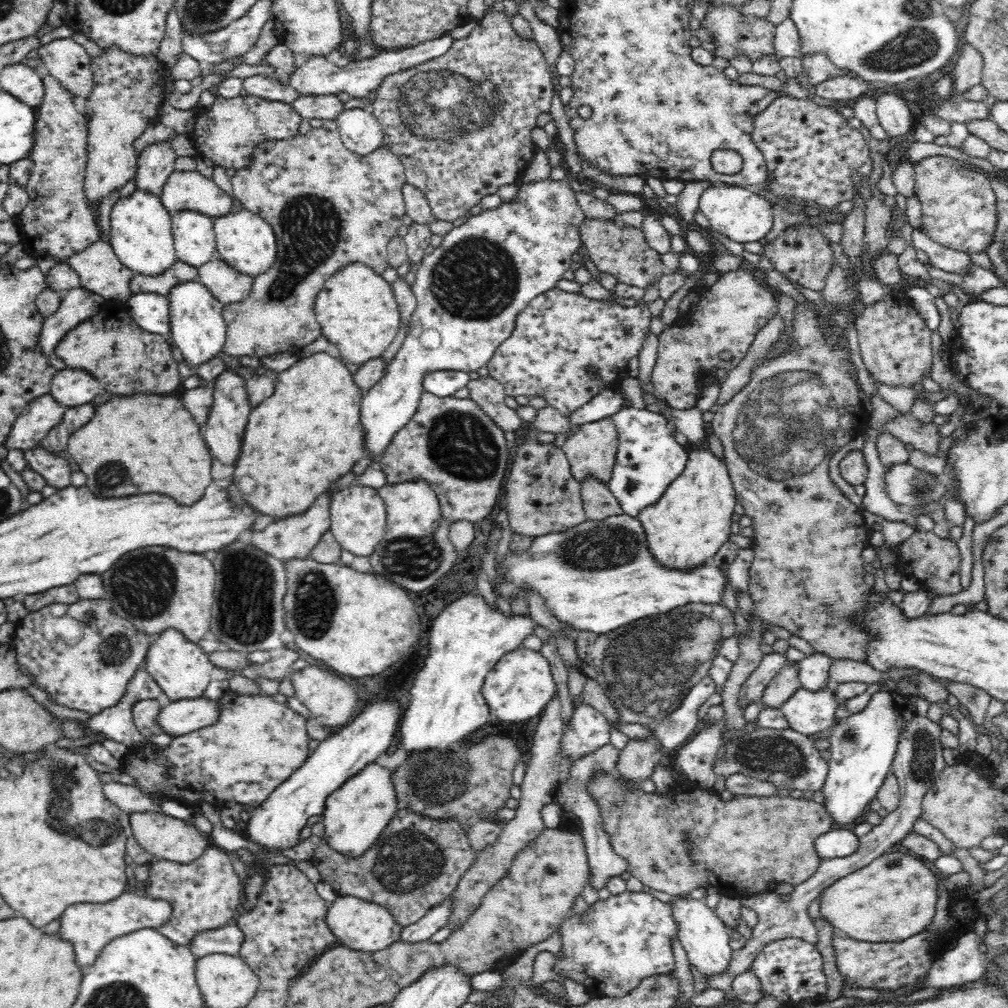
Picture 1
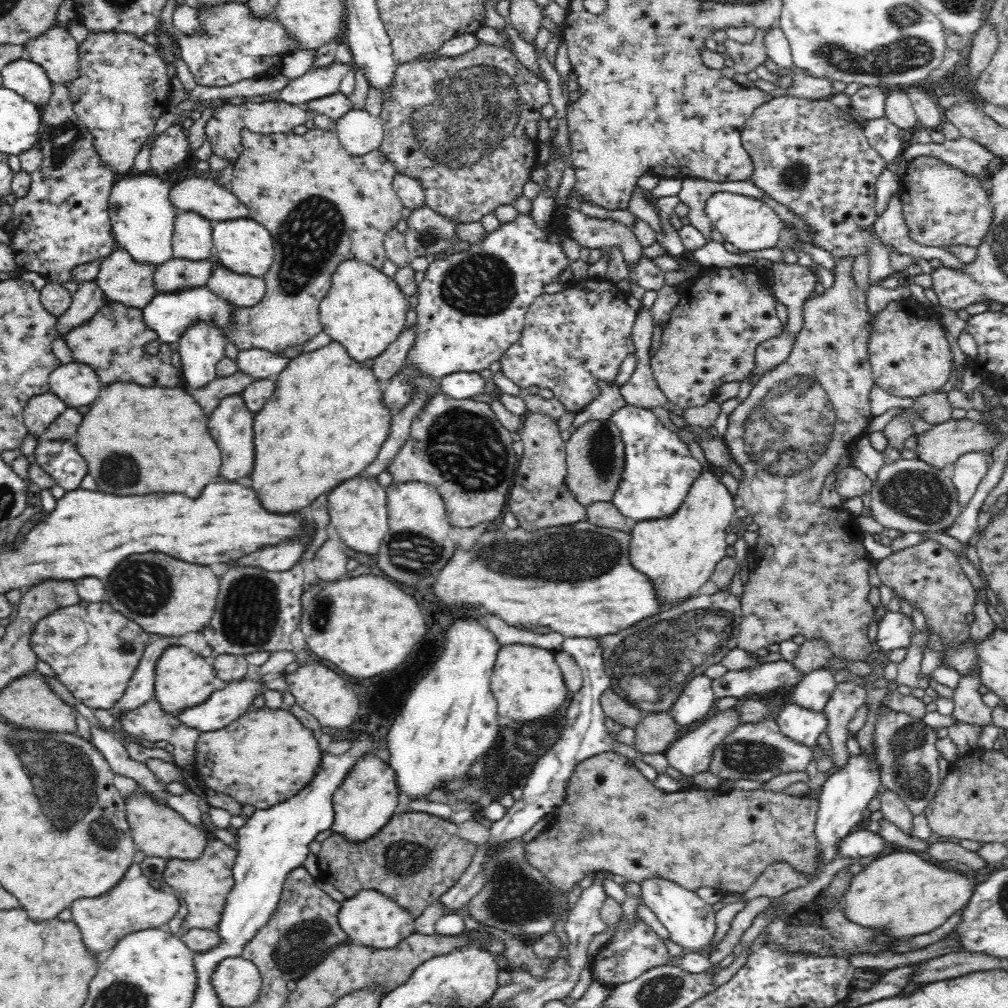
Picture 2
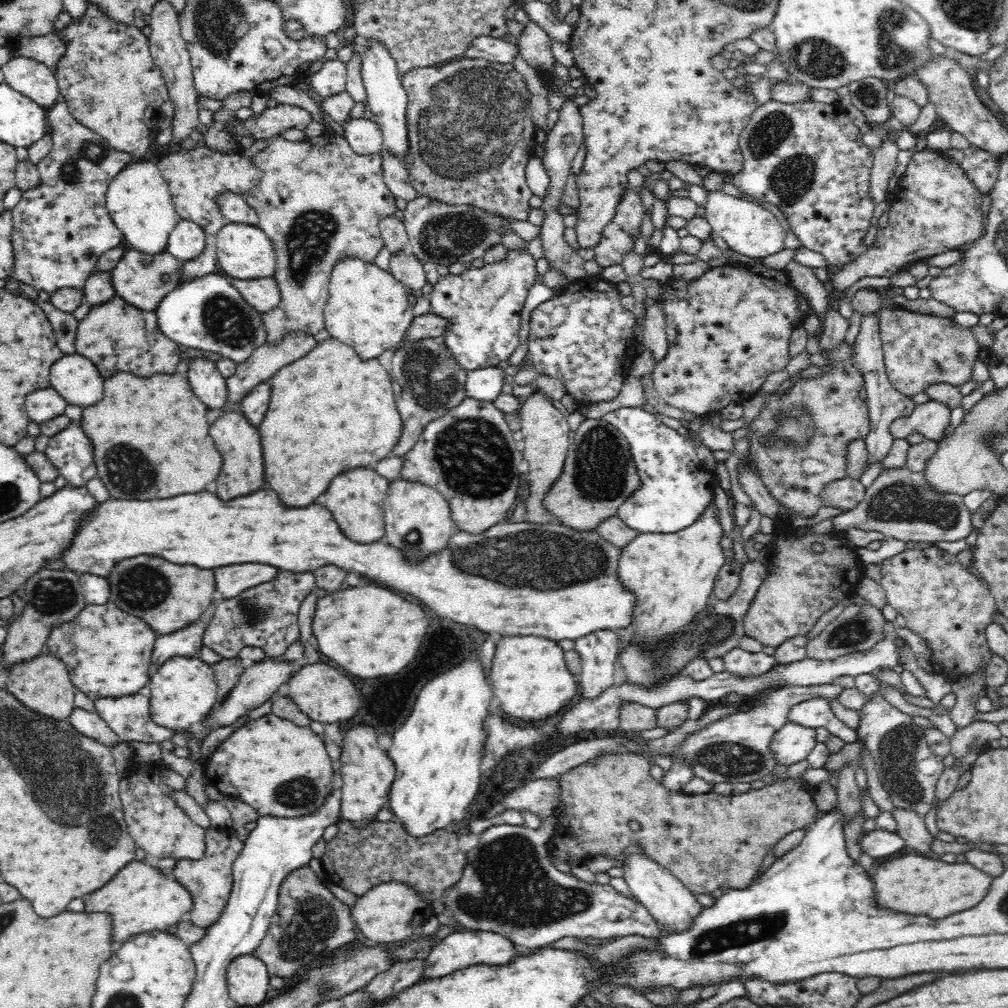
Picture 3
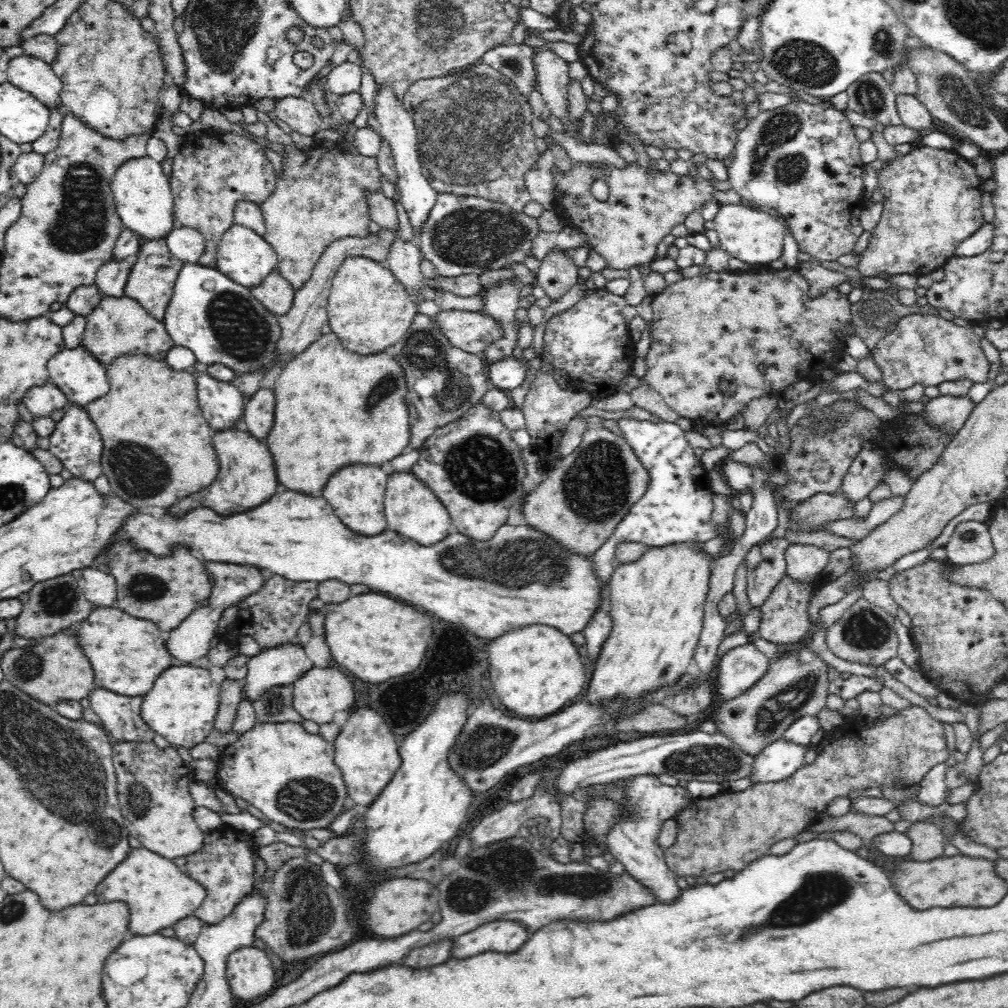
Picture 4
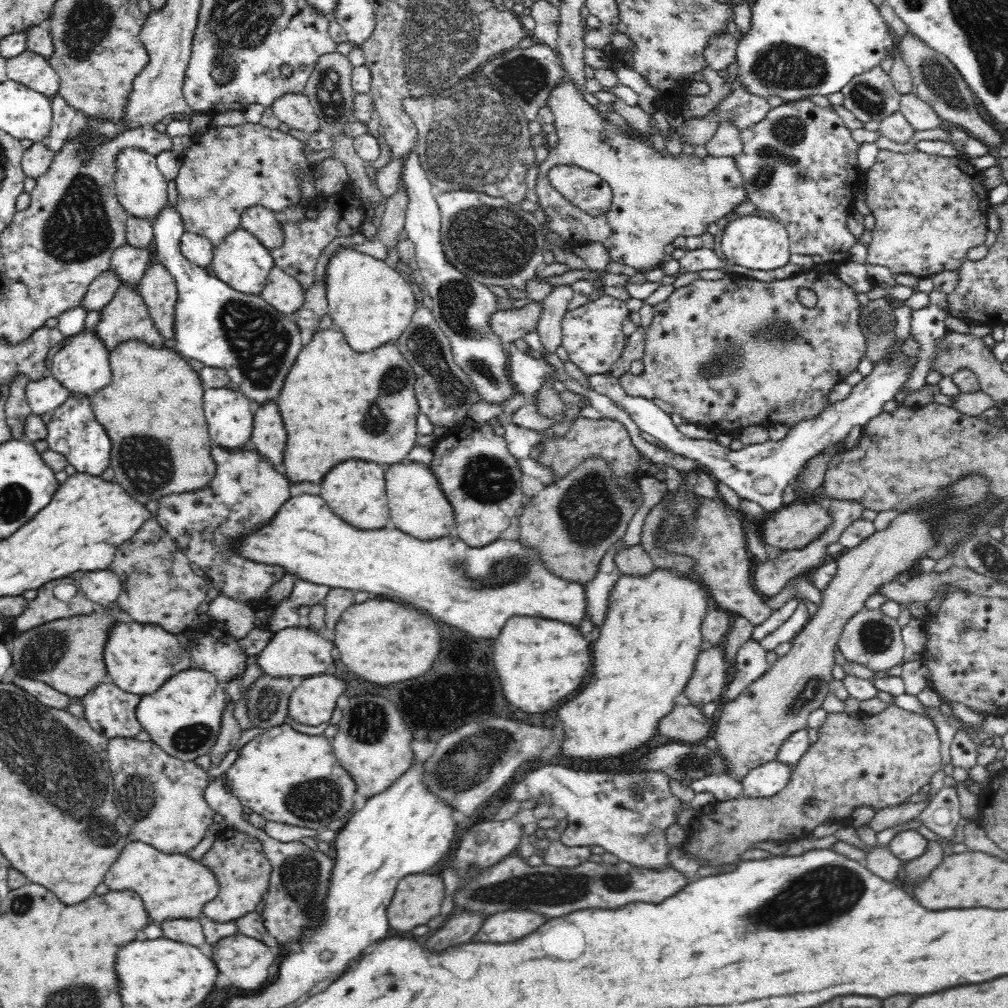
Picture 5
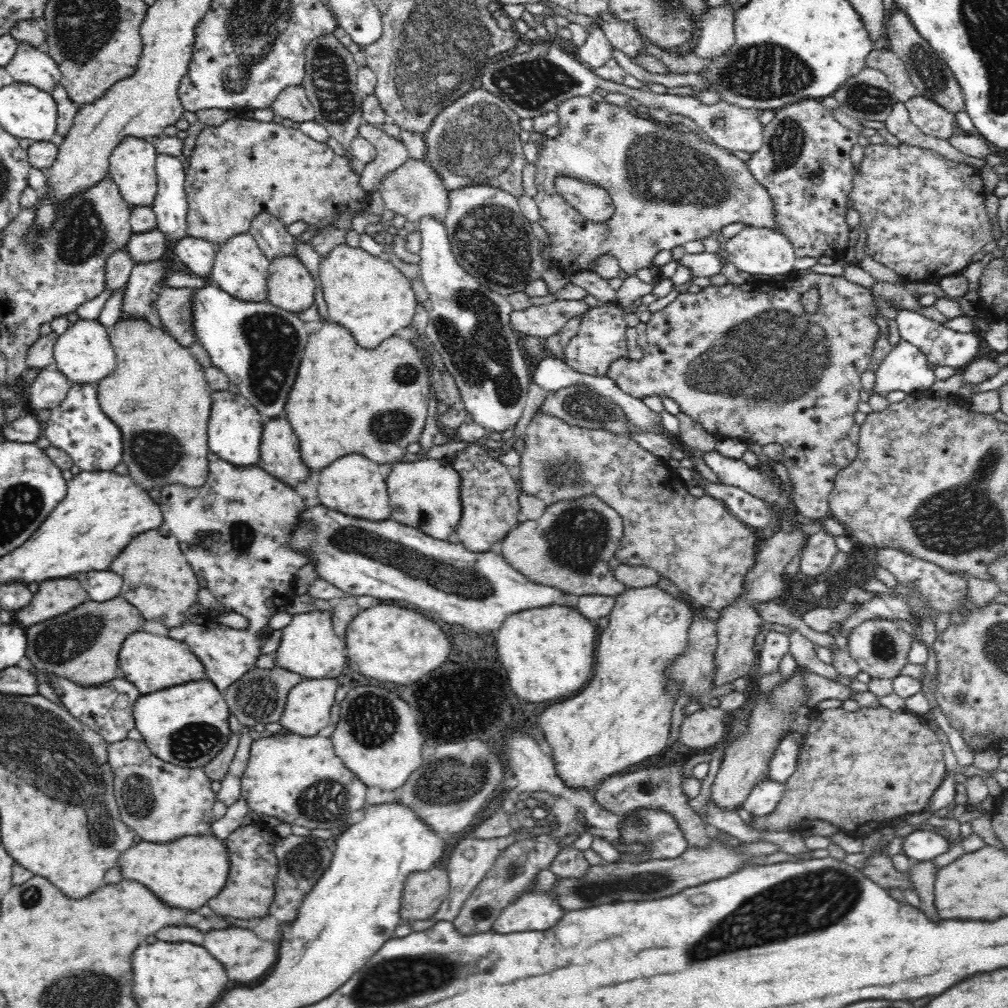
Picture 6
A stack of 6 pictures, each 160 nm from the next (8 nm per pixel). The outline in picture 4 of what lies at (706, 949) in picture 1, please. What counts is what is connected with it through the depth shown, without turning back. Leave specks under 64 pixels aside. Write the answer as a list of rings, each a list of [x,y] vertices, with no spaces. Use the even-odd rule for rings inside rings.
[[[643,774],[629,777],[625,781],[607,783],[606,785],[590,785],[582,787],[564,795],[559,803],[560,813],[563,818],[561,836],[568,843],[584,843],[586,837],[583,832],[582,814],[588,808],[590,798],[609,798],[617,802],[625,813],[618,822],[612,826],[612,830],[604,836],[604,844],[616,861],[622,863],[626,873],[630,873],[636,881],[644,884],[645,888],[657,899],[660,904],[672,904],[680,898],[682,890],[677,885],[676,873],[672,872],[665,862],[665,851],[658,845],[662,825],[669,818],[674,818],[680,810],[684,810],[692,801],[690,792],[686,787],[679,785],[670,786],[660,782],[657,775]]]

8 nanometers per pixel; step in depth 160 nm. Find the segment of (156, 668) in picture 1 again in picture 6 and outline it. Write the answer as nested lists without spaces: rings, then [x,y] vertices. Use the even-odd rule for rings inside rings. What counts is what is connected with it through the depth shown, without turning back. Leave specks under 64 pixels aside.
[[[208,678],[140,695],[133,706],[135,728],[154,756],[182,768],[203,768],[230,738],[228,703]]]

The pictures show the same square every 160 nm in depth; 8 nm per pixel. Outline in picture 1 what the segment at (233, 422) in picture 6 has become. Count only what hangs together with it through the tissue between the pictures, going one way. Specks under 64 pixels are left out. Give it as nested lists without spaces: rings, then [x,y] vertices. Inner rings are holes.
[[[198,280],[194,282],[182,282],[170,288],[168,294],[168,307],[170,307],[170,333],[176,347],[184,357],[184,362],[196,370],[223,352],[226,339],[226,321],[223,317],[222,304],[211,292]]]

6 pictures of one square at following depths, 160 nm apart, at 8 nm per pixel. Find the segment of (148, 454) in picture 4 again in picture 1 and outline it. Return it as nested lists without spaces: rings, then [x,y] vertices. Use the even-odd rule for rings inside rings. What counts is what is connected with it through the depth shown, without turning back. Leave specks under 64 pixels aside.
[[[138,393],[133,395],[113,395],[113,397],[96,407],[96,414],[88,421],[82,428],[78,428],[70,438],[68,438],[67,446],[65,449],[65,455],[68,456],[70,461],[74,464],[76,470],[80,470],[86,475],[88,490],[92,490],[92,493],[96,496],[134,496],[134,494],[148,494],[148,492],[158,492],[158,494],[168,494],[172,496],[176,502],[184,504],[184,506],[192,506],[192,502],[198,502],[202,496],[204,496],[204,490],[210,486],[210,470],[212,470],[212,455],[209,450],[209,446],[206,445],[206,441],[203,439],[204,428],[200,428],[196,420],[192,417],[192,414],[184,407],[183,401],[180,398],[174,396],[168,396],[167,394],[159,395],[152,393]]]

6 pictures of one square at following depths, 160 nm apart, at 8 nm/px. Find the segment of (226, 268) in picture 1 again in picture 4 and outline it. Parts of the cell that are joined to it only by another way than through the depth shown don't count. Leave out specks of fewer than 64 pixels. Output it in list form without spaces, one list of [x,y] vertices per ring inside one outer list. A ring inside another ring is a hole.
[[[277,270],[272,271],[258,286],[250,287],[250,293],[268,311],[283,315],[290,310],[295,296],[294,287]]]

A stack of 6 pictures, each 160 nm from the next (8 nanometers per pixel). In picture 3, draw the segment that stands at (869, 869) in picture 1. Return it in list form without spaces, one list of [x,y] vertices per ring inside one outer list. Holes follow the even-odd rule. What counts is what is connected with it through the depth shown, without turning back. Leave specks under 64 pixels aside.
[[[916,852],[887,858],[871,876],[880,906],[888,906],[906,914],[928,914],[930,918],[938,920],[982,902],[993,880],[991,875],[976,869],[972,864],[946,864]]]

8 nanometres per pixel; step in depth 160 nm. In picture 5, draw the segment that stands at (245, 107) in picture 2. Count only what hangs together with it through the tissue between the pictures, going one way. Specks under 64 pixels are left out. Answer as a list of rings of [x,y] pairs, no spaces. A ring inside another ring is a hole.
[[[286,93],[270,105],[283,128],[297,128],[312,135],[319,130],[319,121],[307,95]]]

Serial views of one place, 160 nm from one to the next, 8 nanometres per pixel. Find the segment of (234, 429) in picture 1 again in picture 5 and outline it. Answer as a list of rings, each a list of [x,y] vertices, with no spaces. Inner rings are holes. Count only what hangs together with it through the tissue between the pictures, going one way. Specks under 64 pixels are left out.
[[[214,446],[211,448],[211,455],[216,463],[215,478],[200,490],[164,495],[162,500],[158,502],[160,510],[158,510],[156,520],[174,538],[176,546],[180,546],[180,550],[184,550],[184,554],[188,556],[190,562],[198,564],[204,570],[212,568],[214,576],[208,577],[208,583],[211,588],[228,598],[243,603],[262,600],[264,594],[287,574],[286,569],[278,565],[260,563],[242,557],[242,555],[238,555],[234,551],[232,542],[236,538],[240,538],[240,536],[246,536],[246,534],[256,532],[262,526],[270,524],[270,520],[278,514],[280,506],[291,497],[290,486],[292,483],[286,478],[281,469],[277,469],[257,451],[248,451],[244,448],[229,450],[229,448]]]

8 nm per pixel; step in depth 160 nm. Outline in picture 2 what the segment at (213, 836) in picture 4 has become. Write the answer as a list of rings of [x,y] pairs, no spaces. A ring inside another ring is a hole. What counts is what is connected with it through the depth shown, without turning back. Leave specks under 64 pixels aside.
[[[211,836],[201,858],[194,861],[168,860],[162,882],[176,891],[176,895],[186,902],[188,909],[181,928],[186,931],[191,928],[216,929],[228,894],[235,884],[233,867],[236,858],[237,851],[234,848]]]

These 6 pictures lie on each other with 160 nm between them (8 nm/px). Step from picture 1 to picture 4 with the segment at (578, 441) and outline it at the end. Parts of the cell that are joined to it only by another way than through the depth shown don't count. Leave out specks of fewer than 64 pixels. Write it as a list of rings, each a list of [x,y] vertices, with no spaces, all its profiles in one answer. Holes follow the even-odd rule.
[[[603,426],[586,428],[580,446],[562,457],[546,473],[535,492],[526,494],[521,504],[526,524],[553,538],[563,548],[580,556],[593,556],[629,510],[644,496],[650,483],[648,469],[640,462],[628,441]]]

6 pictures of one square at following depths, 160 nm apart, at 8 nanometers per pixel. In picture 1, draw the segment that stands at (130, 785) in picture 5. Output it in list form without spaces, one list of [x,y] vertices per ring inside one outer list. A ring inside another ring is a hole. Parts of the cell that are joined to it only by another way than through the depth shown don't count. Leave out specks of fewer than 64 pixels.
[[[133,812],[128,814],[131,835],[138,842],[138,846],[146,853],[149,853],[153,859],[164,859],[180,864],[192,863],[199,858],[212,845],[210,838],[202,834],[193,824],[185,822],[184,819],[178,819],[163,812]]]

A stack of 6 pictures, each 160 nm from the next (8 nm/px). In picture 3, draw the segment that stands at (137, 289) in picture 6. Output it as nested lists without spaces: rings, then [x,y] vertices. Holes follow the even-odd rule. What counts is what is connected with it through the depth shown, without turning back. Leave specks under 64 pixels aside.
[[[118,296],[91,306],[89,313],[79,321],[75,350],[76,354],[96,365],[105,380],[118,372],[128,372],[141,378],[150,378],[154,374],[176,374],[181,362],[178,344],[161,332],[156,313],[136,308]]]

